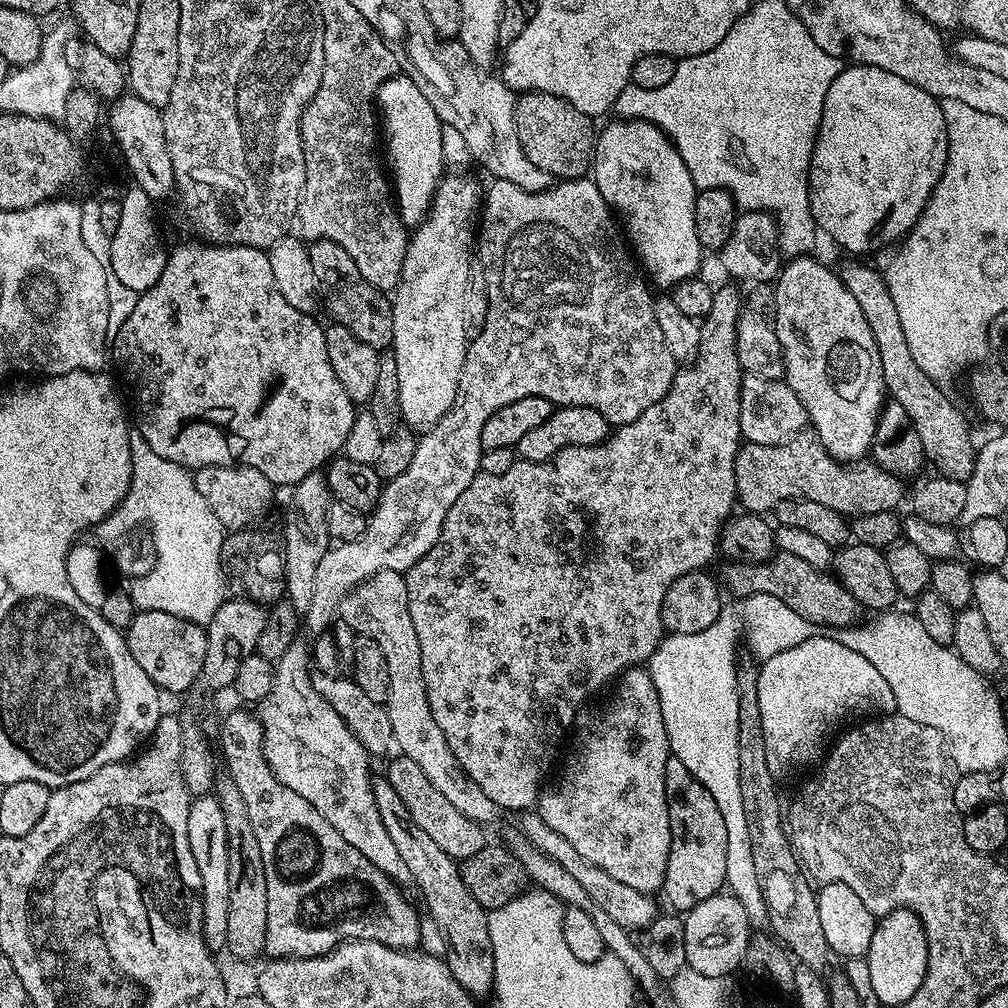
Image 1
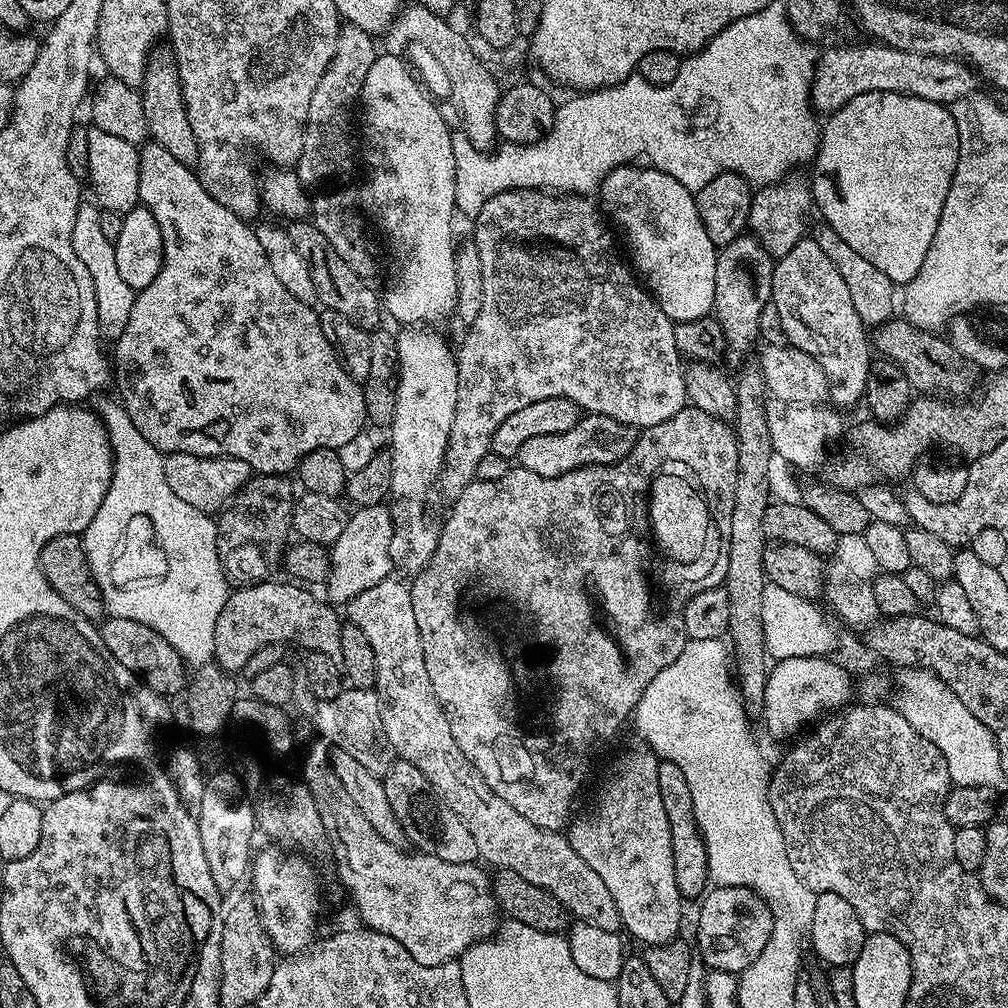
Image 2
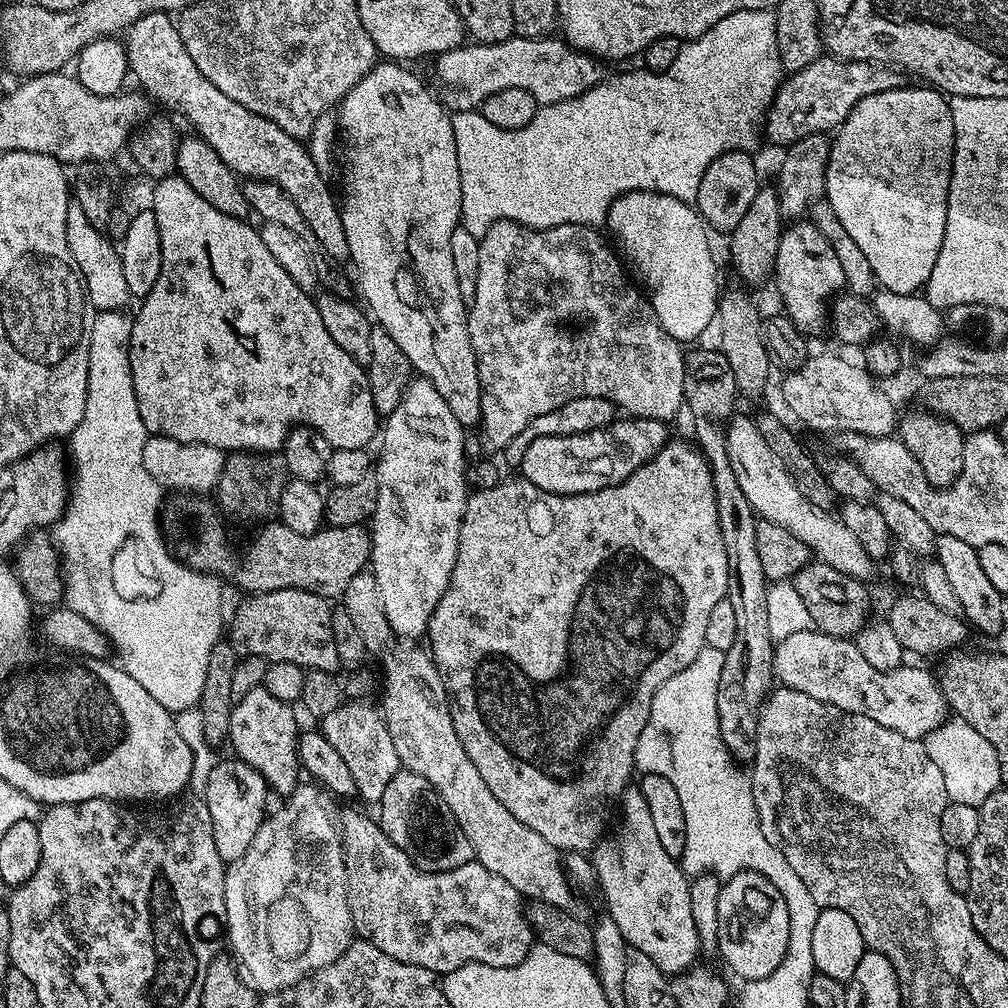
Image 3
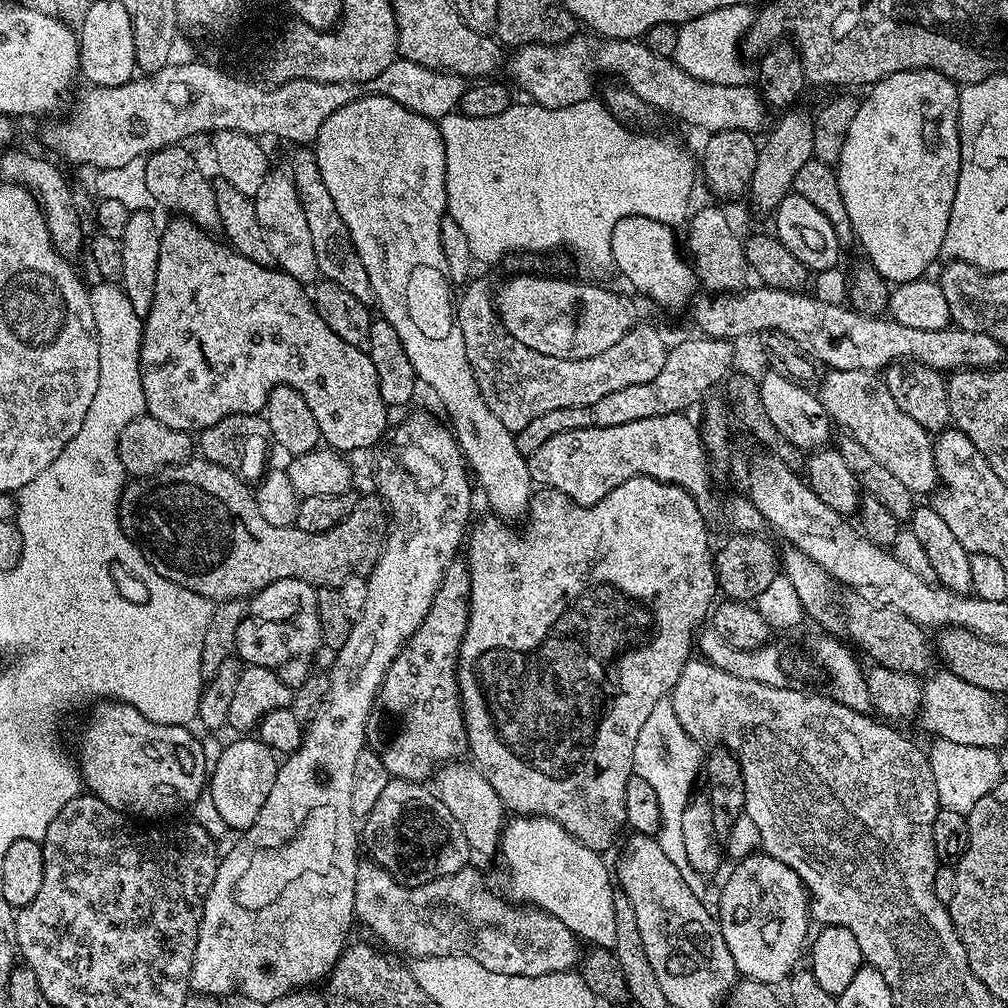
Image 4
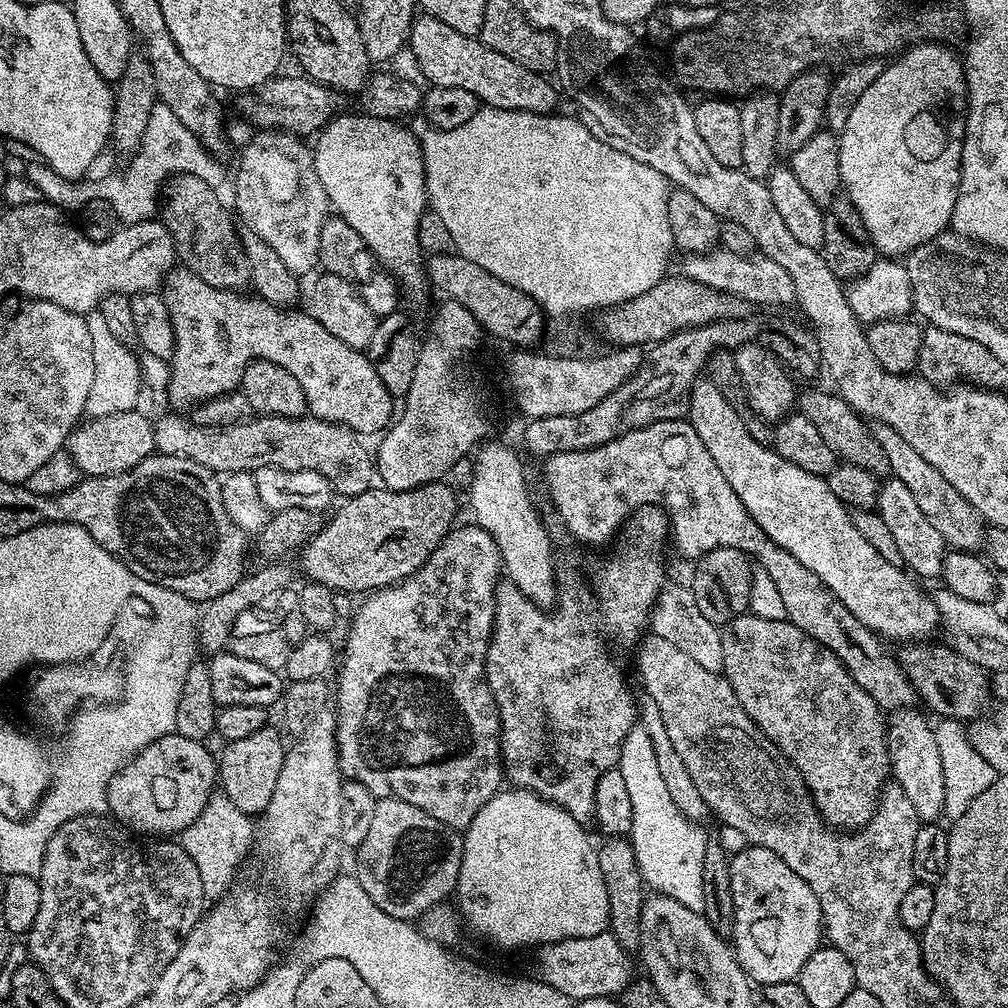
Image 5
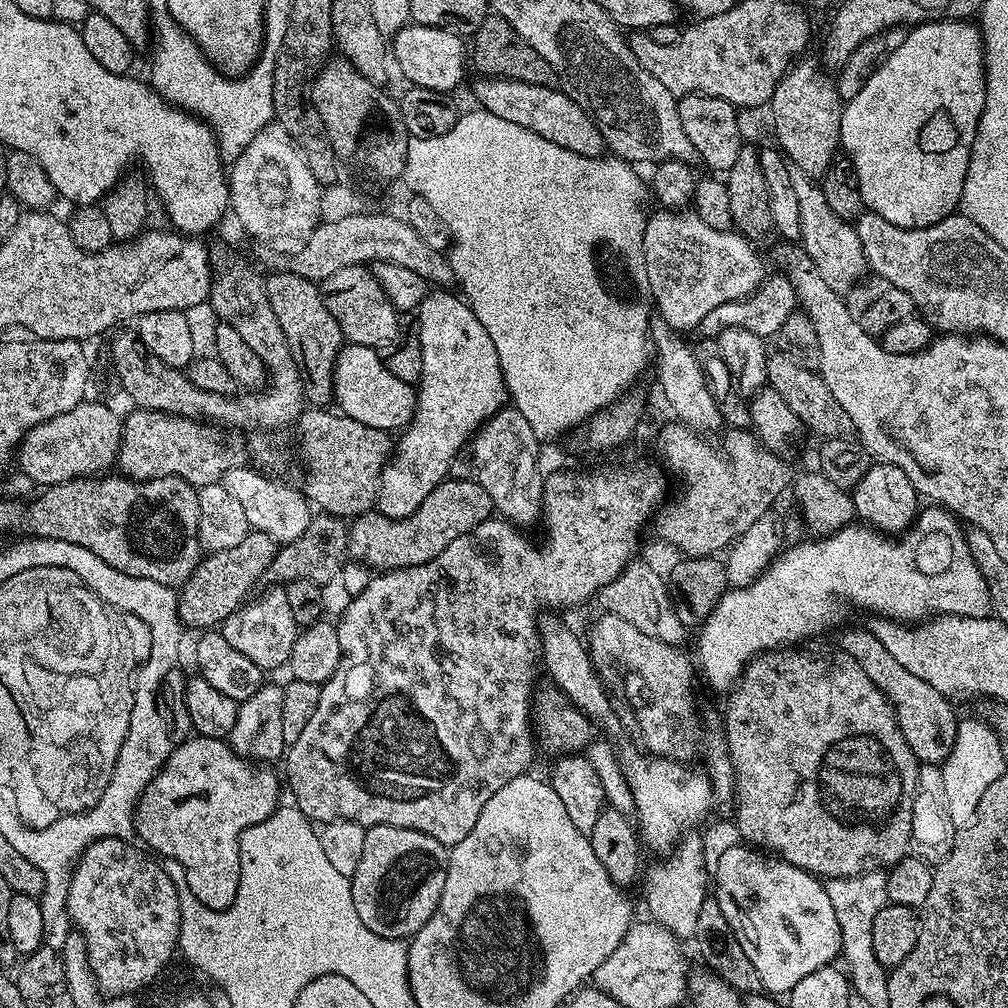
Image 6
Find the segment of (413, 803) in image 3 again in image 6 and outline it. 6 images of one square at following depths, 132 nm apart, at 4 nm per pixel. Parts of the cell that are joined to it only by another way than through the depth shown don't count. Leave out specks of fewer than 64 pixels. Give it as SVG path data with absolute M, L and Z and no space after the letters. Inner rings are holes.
M376 824L365 834L362 858L350 877L354 910L366 926L387 940L403 940L415 936L434 914L442 898L448 873L449 849L430 834L406 830L402 826Z

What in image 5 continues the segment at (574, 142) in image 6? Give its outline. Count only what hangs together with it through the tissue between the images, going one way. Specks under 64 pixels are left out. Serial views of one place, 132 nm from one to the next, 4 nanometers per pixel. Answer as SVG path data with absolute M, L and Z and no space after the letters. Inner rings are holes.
M423 14L417 15L412 21L412 35L410 37L410 49L416 55L417 62L421 68L423 79L429 80L429 85L437 88L457 88L458 90L470 90L470 94L474 94L480 99L481 105L489 108L497 108L498 110L522 110L523 112L538 112L541 114L552 114L557 111L556 108L556 92L558 96L558 88L555 83L548 81L547 75L535 72L534 70L526 70L526 66L518 66L518 62L514 62L514 58L506 58L506 54L498 54L498 50L490 50L477 37L460 34L458 30L448 26L446 22L442 22L433 16L425 16Z

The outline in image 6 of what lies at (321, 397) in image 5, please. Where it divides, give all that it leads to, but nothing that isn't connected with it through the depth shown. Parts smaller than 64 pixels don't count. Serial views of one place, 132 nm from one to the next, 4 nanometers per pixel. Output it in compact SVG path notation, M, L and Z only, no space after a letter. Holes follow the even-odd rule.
M345 343L334 366L334 404L343 415L392 434L408 427L416 409L416 388L386 370L384 356L370 346Z

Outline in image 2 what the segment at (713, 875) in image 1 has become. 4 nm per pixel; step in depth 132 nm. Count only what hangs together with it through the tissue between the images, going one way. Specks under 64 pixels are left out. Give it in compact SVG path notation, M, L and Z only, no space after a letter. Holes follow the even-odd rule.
M659 761L658 790L662 794L662 806L666 806L666 818L670 822L670 838L672 839L672 853L674 854L674 882L678 882L681 897L703 897L710 884L708 855L694 814L694 806L690 798L690 786L686 786L686 776L682 774L682 770L674 761Z

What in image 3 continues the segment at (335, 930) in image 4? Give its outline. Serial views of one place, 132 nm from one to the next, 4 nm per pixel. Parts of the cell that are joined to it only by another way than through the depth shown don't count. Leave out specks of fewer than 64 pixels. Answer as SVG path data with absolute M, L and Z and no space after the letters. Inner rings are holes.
M423 378L413 379L402 402L386 417L385 424L388 425L382 428L384 449L380 452L380 460L378 456L374 464L378 502L370 521L370 571L378 586L378 598L386 614L386 622L393 633L405 641L416 642L428 631L432 611L446 590L458 554L460 522L464 517L464 503L470 495L464 462L465 429L458 418L454 418L450 406L446 406L442 394L438 394L432 383ZM307 783L298 785L273 816L272 813L265 815L258 834L254 834L254 842L250 842L246 852L233 864L227 865L224 873L226 940L228 936L235 963L260 994L289 988L309 972L330 966L354 939L338 808L332 805L333 797L321 785Z

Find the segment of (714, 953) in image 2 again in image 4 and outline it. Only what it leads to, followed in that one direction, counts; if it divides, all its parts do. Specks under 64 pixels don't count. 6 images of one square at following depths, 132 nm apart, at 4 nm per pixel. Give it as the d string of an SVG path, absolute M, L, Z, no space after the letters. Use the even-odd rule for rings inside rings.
M753 854L743 857L740 864L728 876L724 889L720 892L720 912L718 923L722 930L722 938L726 938L726 950L730 950L730 958L734 958L737 973L745 980L757 980L773 986L787 981L794 969L801 963L800 955L805 955L806 945L810 940L810 897L803 880L798 878L790 866L775 860L767 854Z

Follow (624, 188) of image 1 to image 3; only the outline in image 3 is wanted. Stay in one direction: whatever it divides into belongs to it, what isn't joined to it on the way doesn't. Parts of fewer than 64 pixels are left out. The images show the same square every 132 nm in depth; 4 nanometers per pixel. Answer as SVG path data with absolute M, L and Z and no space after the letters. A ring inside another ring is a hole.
M622 192L610 206L606 228L612 231L611 239L614 244L616 239L615 247L630 268L632 263L631 271L634 276L636 271L635 279L642 285L666 334L687 342L713 327L718 287L716 264L708 245L710 232L689 201L661 192Z

